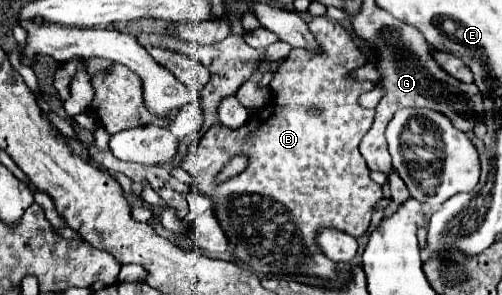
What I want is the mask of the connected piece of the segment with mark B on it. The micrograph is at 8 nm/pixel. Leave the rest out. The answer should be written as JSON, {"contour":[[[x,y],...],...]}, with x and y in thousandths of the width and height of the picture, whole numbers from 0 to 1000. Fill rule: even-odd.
{"contour":[[[649,54],[625,61],[614,88],[645,176],[629,190],[606,169],[578,176],[542,271],[550,373],[538,353],[522,366],[518,386],[506,380],[498,420],[474,441],[458,441],[442,420],[422,427],[398,481],[378,502],[382,522],[363,556],[363,569],[390,603],[394,637],[422,664],[434,746],[454,786],[462,861],[498,902],[514,942],[582,942],[582,929],[637,942],[669,936],[665,888],[657,888],[629,827],[629,773],[661,766],[701,800],[721,800],[737,766],[745,692],[761,671],[761,637],[737,610],[737,569],[713,508],[717,475],[745,414],[745,373],[729,373],[713,353],[713,325],[741,305],[745,285],[701,264],[701,244],[733,210],[729,163],[721,169],[681,81]],[[470,522],[498,529],[494,569],[454,617],[434,624],[430,590]]]}

